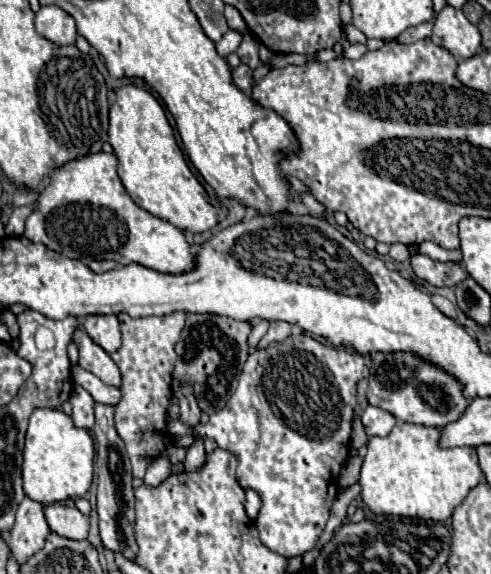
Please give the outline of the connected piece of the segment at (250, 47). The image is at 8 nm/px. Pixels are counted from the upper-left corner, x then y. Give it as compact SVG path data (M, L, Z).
M245 32L245 34L243 34L243 42L241 42L239 50L237 50L237 56L241 58L243 64L247 64L247 66L253 68L253 70L261 64L257 50L259 50L259 40L257 40L257 36L253 36L253 32Z

